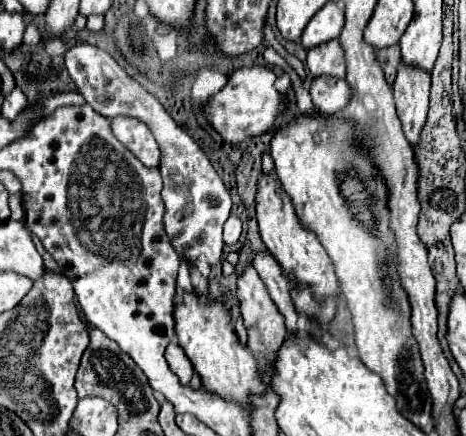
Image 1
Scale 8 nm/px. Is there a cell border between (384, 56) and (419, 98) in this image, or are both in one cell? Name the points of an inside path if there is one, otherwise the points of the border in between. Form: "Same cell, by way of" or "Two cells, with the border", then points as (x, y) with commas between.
Two cells, with the border (392, 86), (392, 84), (395, 82), (396, 74), (398, 73), (398, 66), (402, 62)

